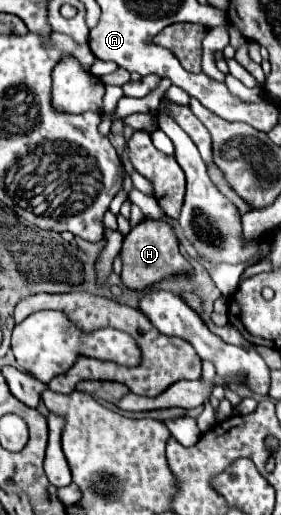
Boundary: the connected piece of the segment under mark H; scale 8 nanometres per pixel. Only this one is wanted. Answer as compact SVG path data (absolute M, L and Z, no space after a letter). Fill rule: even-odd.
M145 219L137 227L133 227L131 233L123 241L121 257L123 257L121 279L131 289L145 289L175 273L191 273L189 261L185 261L185 257L179 253L179 241L177 241L175 231L163 221Z

